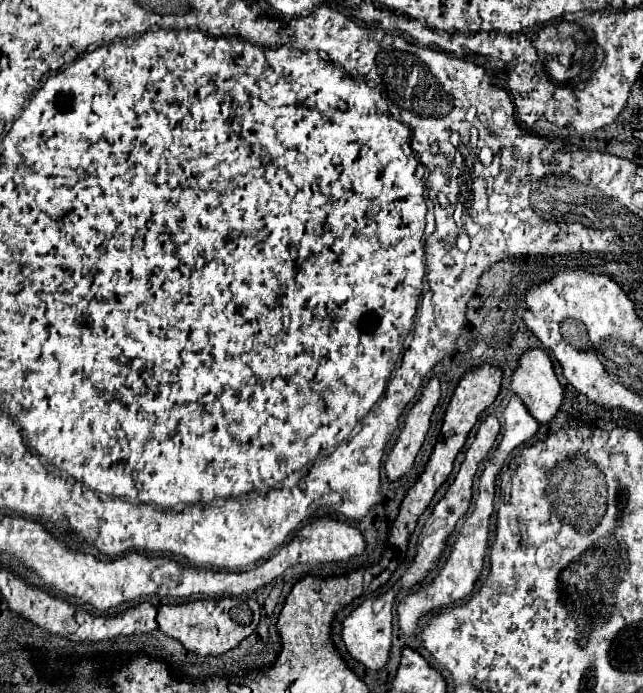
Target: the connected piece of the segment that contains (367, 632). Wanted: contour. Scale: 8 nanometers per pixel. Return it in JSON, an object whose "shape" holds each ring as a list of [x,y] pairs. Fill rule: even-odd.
{"shape":[[[399,584],[395,588],[389,588],[385,594],[367,598],[341,624],[341,640],[347,652],[369,670],[379,670],[389,660],[389,648],[392,642],[393,600],[397,592],[399,592]]]}

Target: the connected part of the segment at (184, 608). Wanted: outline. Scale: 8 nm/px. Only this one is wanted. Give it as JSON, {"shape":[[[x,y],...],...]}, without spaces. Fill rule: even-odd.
{"shape":[[[219,598],[219,600],[195,600],[187,604],[161,604],[157,608],[159,630],[167,636],[179,640],[189,652],[199,656],[225,654],[235,648],[243,638],[247,638],[259,624],[259,604],[255,598]],[[239,608],[237,614],[231,610]]]}

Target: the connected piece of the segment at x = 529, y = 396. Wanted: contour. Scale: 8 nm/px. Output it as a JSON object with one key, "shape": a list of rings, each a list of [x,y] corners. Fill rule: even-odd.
{"shape":[[[531,348],[531,350],[521,354],[519,364],[517,364],[517,368],[515,368],[513,376],[511,376],[509,388],[523,400],[523,404],[527,406],[527,410],[531,412],[531,416],[539,424],[549,424],[555,418],[555,414],[557,414],[559,406],[561,406],[561,400],[563,400],[563,388],[561,388],[561,384],[559,384],[559,380],[555,376],[553,364],[551,364],[547,352],[541,350],[541,348]]]}

